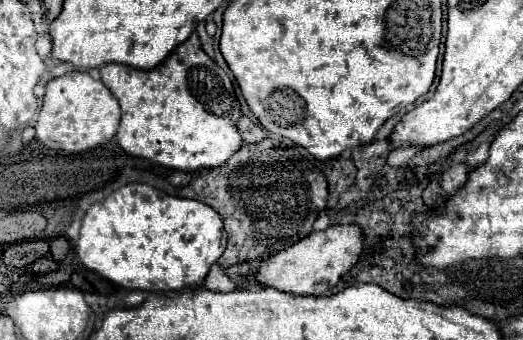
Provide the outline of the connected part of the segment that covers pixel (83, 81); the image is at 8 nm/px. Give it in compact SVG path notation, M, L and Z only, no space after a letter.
M75 70L47 82L47 92L43 96L41 114L35 122L35 132L47 148L79 154L109 140L117 132L119 118L121 110L109 88L101 80L93 80L87 72Z

